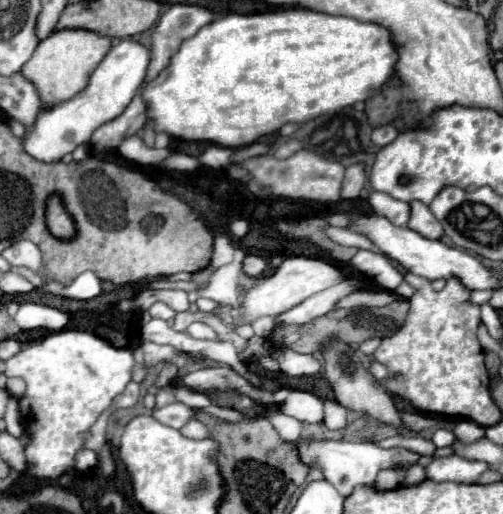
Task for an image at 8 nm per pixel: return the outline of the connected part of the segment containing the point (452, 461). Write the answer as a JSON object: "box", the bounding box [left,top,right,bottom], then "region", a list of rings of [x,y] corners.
{"box":[426,454,486,484],"region":[[[452,454],[446,458],[432,460],[426,466],[426,478],[436,482],[450,480],[450,482],[462,482],[462,484],[476,484],[484,470],[486,470],[484,462],[472,462]]]}

